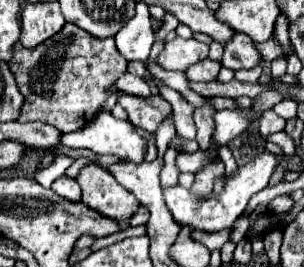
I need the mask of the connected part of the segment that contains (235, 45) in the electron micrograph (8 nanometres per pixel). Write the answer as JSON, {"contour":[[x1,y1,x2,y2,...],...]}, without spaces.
{"contour":[[236,34,232,38,232,42,228,42,228,46,224,48,224,58,222,58,222,66,230,68,230,70,242,70,242,68,254,68,260,62,260,54,254,48,254,42,250,40,250,36,246,34]]}

